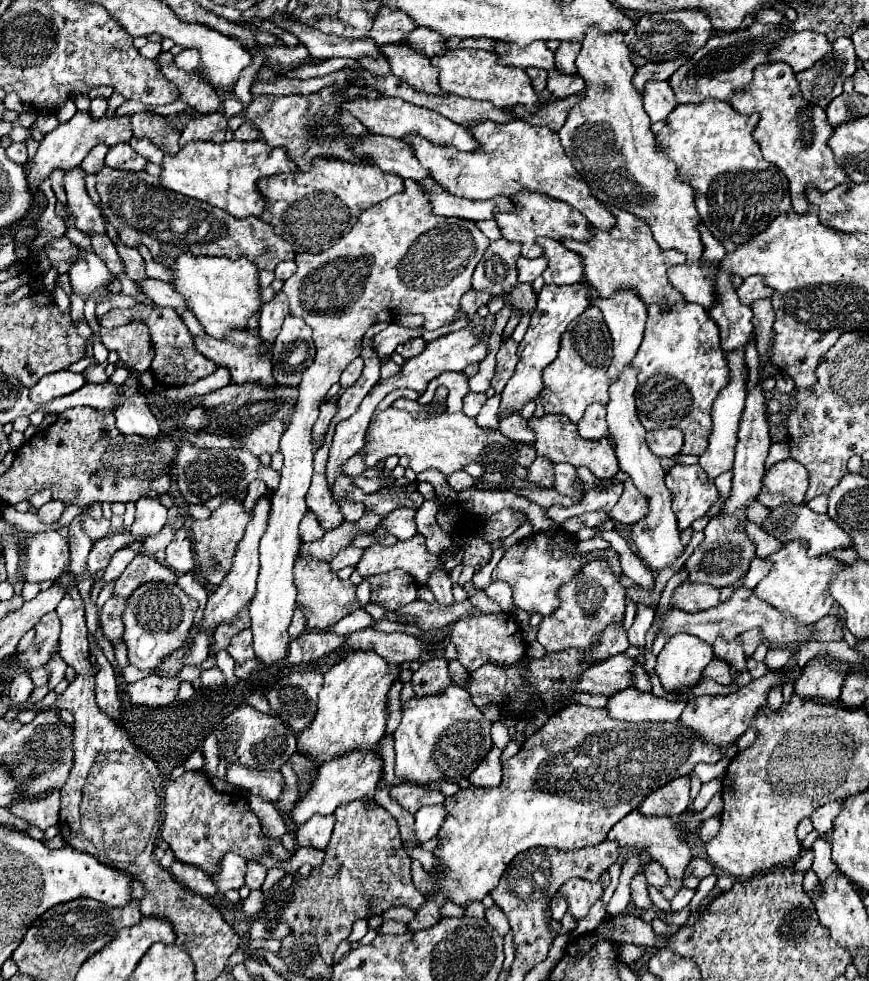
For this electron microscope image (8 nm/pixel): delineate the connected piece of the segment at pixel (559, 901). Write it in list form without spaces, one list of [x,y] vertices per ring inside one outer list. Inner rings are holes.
[[[555,897],[551,903],[551,918],[560,921],[567,912],[567,902],[563,897]]]

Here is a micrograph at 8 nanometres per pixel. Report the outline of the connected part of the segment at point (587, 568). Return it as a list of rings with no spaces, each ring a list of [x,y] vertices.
[[[593,559],[583,563],[583,567],[577,571],[575,579],[563,583],[557,591],[561,605],[553,611],[553,615],[547,615],[541,619],[537,627],[537,641],[547,649],[547,651],[563,651],[563,649],[589,649],[601,635],[601,631],[613,623],[613,621],[623,621],[625,613],[625,587],[619,583],[619,579],[613,575],[607,559]]]

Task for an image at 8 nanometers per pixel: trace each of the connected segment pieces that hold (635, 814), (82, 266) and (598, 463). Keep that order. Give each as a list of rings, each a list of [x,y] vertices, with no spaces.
[[[631,811],[609,831],[607,839],[617,841],[621,849],[647,851],[651,859],[659,861],[665,867],[665,871],[671,879],[681,879],[683,871],[691,859],[691,843],[687,841],[685,833],[675,827],[675,821],[671,817],[645,817],[639,811]]]
[[[81,249],[81,259],[71,267],[69,281],[75,293],[83,299],[95,295],[95,301],[101,301],[105,293],[109,293],[111,273],[103,267],[103,261],[95,253],[87,253]]]
[[[547,413],[543,417],[531,417],[527,423],[529,423],[529,427],[535,433],[537,455],[545,455],[553,463],[571,463],[575,467],[587,467],[599,479],[611,479],[619,471],[619,465],[617,465],[617,459],[615,459],[615,449],[611,447],[609,439],[601,439],[601,441],[583,439],[577,433],[577,425],[567,421],[567,417],[563,417],[563,415],[549,415]]]

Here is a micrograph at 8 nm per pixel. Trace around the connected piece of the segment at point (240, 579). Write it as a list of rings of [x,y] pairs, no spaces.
[[[265,493],[257,505],[255,505],[255,511],[253,511],[253,519],[247,523],[247,531],[245,531],[245,537],[241,539],[239,547],[237,547],[237,553],[235,553],[235,559],[233,559],[233,567],[229,571],[229,575],[225,577],[225,581],[219,585],[219,589],[215,591],[215,595],[209,597],[207,601],[207,607],[205,607],[205,615],[203,615],[203,621],[201,621],[201,631],[211,635],[211,631],[215,627],[219,627],[221,623],[231,623],[237,613],[241,609],[245,609],[253,595],[255,595],[255,581],[257,581],[257,571],[259,571],[259,539],[267,527],[267,517],[269,517],[269,493]]]

